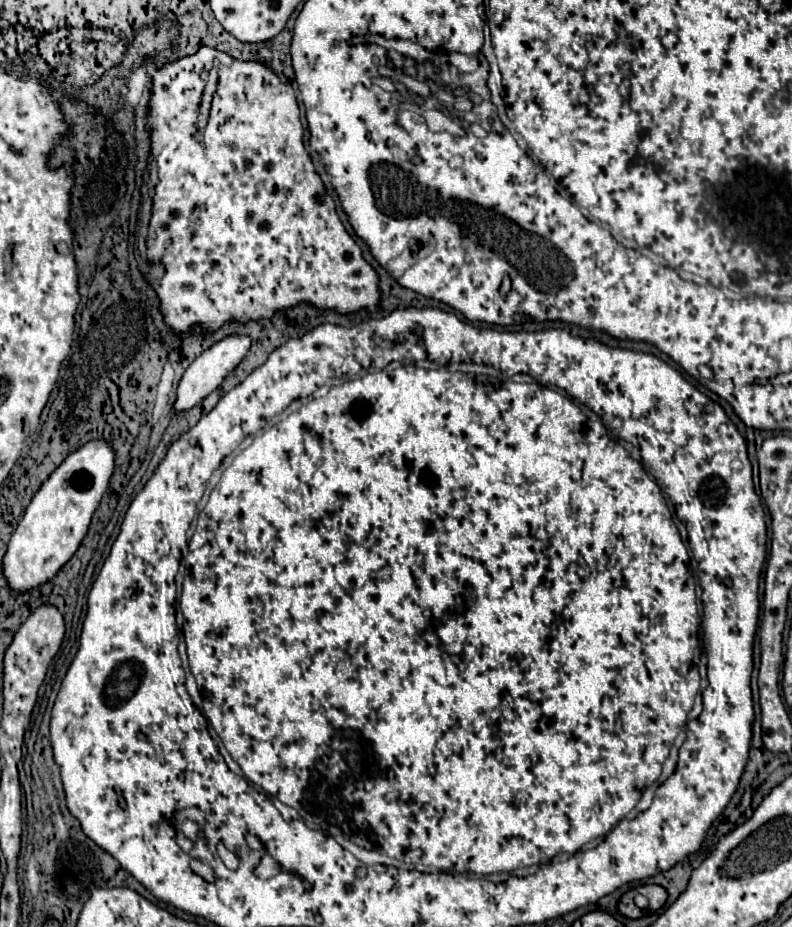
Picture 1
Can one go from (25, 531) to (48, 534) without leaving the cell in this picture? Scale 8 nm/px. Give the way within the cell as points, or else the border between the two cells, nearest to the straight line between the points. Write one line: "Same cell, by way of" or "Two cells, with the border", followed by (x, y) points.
Same cell, by way of (36, 544)

